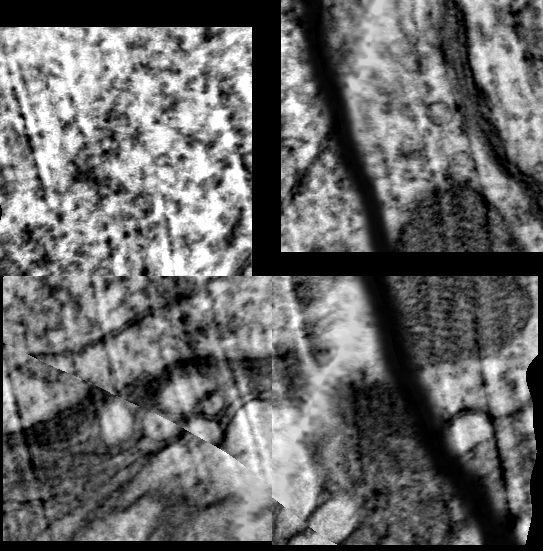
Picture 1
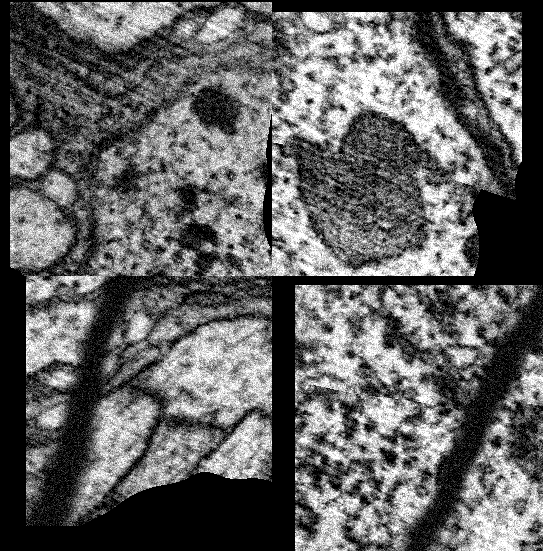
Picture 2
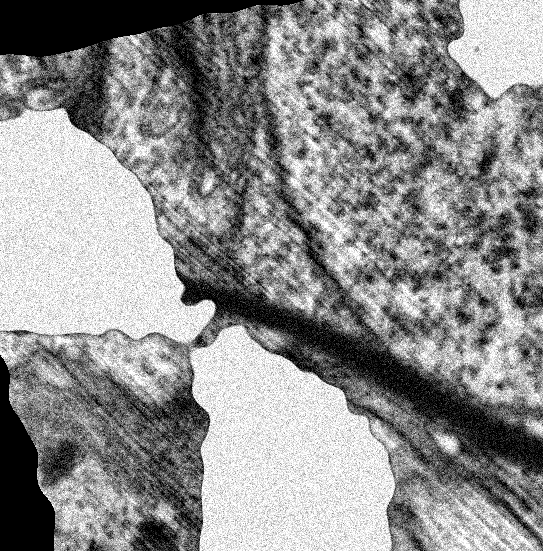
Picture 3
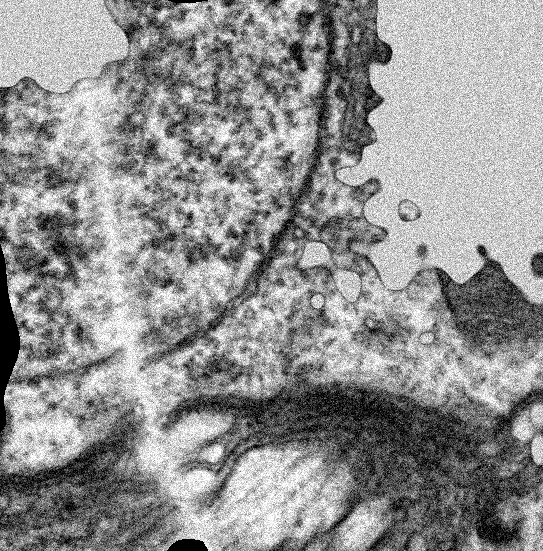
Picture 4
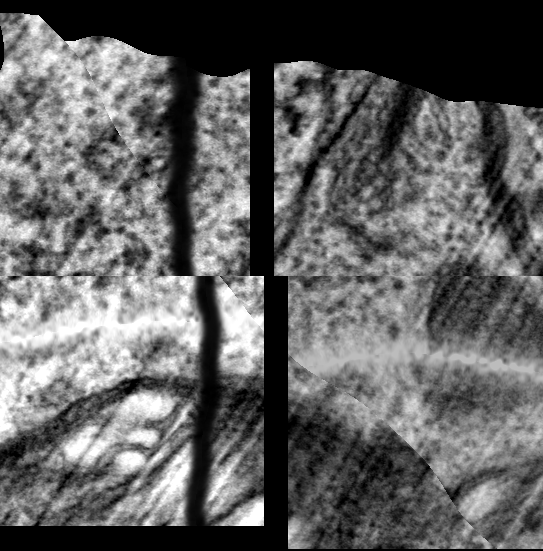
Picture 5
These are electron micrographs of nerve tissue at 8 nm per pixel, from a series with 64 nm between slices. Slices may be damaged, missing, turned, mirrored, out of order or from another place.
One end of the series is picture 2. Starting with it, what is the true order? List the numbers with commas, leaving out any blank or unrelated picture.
2, 3, 5, 4, 1

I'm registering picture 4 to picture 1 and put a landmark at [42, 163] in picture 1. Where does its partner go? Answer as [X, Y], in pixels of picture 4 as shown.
[54, 152]

